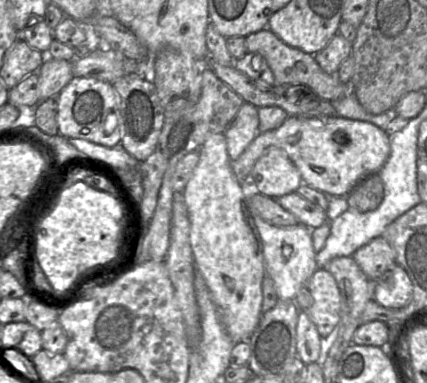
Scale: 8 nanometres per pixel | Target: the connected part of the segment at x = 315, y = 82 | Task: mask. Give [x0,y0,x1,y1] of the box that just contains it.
[245,28,351,101]

